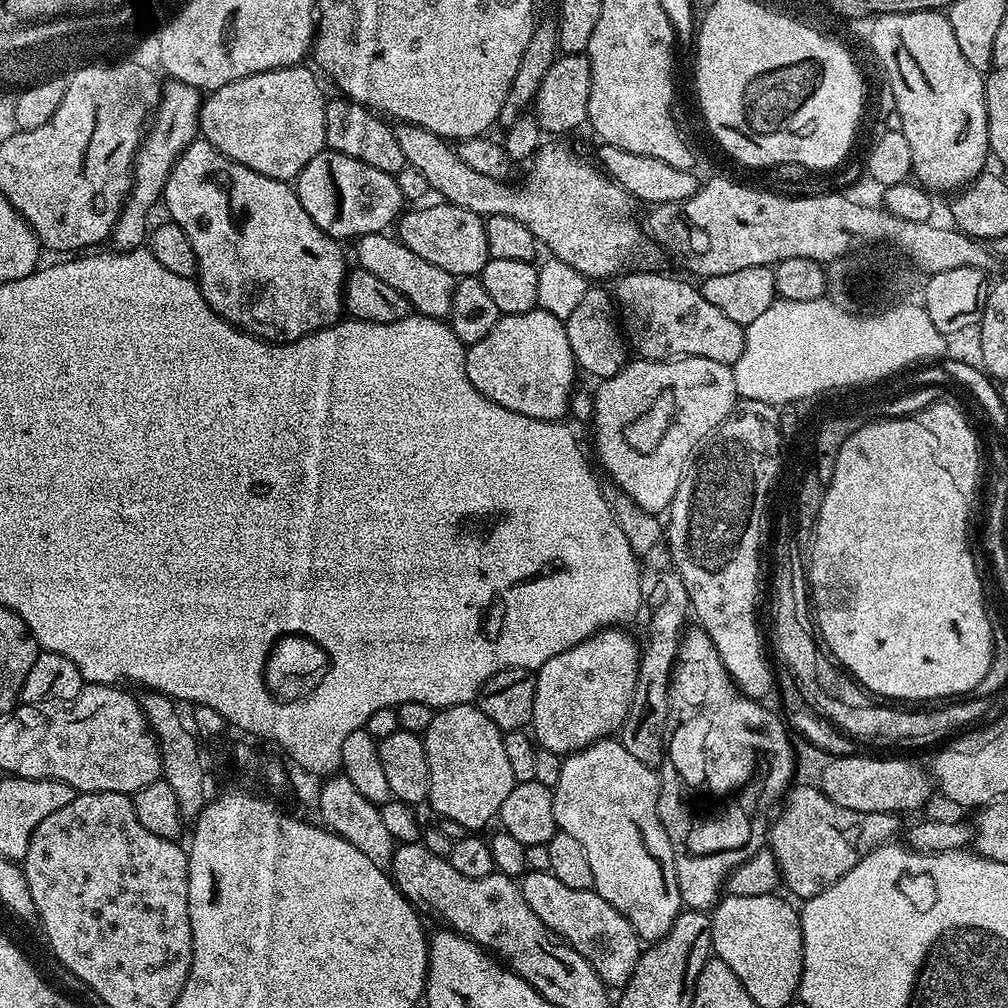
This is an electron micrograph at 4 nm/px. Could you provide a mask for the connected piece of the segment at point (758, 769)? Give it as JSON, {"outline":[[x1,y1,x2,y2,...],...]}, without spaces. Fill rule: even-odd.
{"outline":[[692,627,681,635,676,664,672,667,668,734,664,760,658,769,662,783,656,809,674,850,681,905,685,909,708,910,721,899,729,874,765,847,770,820,764,817,764,811,776,799,777,803,793,783,796,752,792,749,793,737,785,721,764,708,768,706,761,701,750,699,736,687,711,638,703,628],[752,772,756,775,756,788,744,788]]}

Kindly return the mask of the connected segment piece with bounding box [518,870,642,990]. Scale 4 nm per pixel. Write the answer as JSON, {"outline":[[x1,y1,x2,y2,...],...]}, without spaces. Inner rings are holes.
{"outline":[[525,871,519,877,518,883,521,894,526,898,526,906,530,906,530,910,534,910,538,918,542,918,542,922,557,938,569,944,574,950,578,950,578,954,582,954,582,958,586,958,586,962,594,966,598,978,602,978,602,982,608,985,609,989,620,990,630,982,642,953,642,941,634,926,630,926,627,918,618,914,618,910,614,910,614,906,610,906,606,898,602,898,595,890,573,890,572,887,558,882,558,878,554,878,554,874,549,871]]}

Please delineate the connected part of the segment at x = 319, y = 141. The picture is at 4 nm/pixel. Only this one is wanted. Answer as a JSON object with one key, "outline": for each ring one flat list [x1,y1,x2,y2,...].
{"outline":[[297,66,295,68,275,68,269,72,259,72,258,74,250,74,246,78,238,78,234,82,230,82,226,86,222,86,218,90,207,93,203,97,200,105,200,130,199,135,203,139,210,142,210,146,214,146,214,150,218,150,226,158,230,158,234,162,238,162,242,166,246,166,250,170,254,170,258,174,262,174,266,178,274,178,275,180,283,180,285,182,295,181,296,175,306,166,306,162,310,162,310,158,314,158,314,154,325,151,326,148,326,95,320,89,320,84,316,81,317,73,311,67]]}

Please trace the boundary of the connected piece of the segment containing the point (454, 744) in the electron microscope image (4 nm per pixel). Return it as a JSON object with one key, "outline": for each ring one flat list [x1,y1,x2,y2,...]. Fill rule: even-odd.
{"outline":[[475,703,459,704,439,709,433,715,430,726,422,734,426,758,430,766,430,790,427,803,437,812,437,817,458,822,468,830,484,830,488,823,500,815,502,802,506,802,510,790,517,784,510,770,510,761,506,759,504,733]]}

